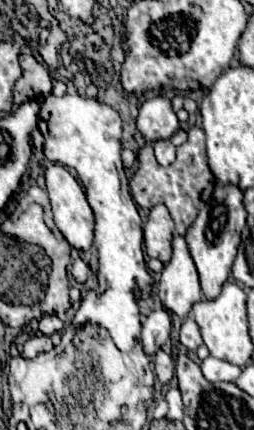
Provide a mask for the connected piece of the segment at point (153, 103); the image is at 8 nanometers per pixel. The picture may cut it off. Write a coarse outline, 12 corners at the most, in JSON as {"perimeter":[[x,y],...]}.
{"perimeter":[[166,96],[140,106],[138,132],[166,140],[178,130],[178,118]]}

